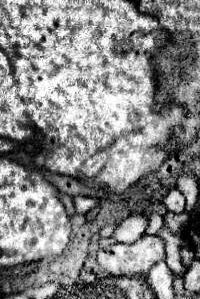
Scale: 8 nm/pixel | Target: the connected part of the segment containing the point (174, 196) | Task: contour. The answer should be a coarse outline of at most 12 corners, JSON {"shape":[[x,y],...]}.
{"shape":[[170,189],[162,203],[172,213],[184,211],[184,195]]}

